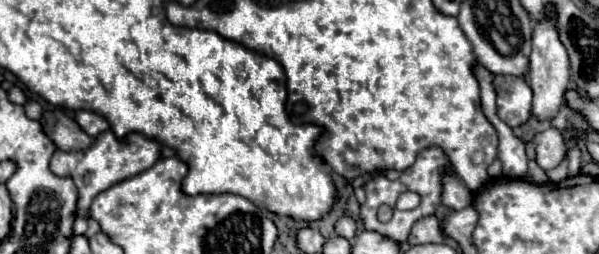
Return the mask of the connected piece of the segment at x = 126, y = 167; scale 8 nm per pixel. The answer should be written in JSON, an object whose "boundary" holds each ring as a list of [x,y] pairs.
{"boundary":[[[112,130],[102,132],[94,138],[94,144],[82,152],[62,152],[56,150],[50,160],[50,170],[56,176],[72,178],[78,188],[78,216],[88,218],[88,208],[98,192],[110,188],[110,184],[118,184],[118,180],[126,180],[136,176],[138,172],[148,170],[160,158],[160,144],[156,140],[144,138],[140,134],[130,134],[126,140],[118,140]]]}

